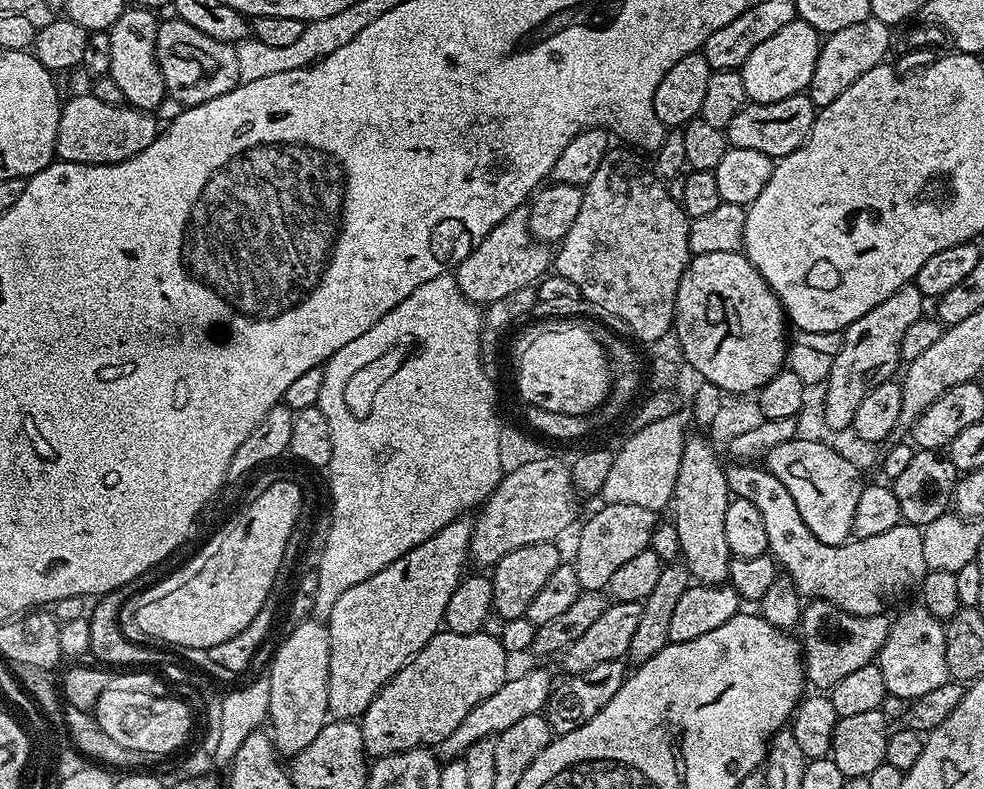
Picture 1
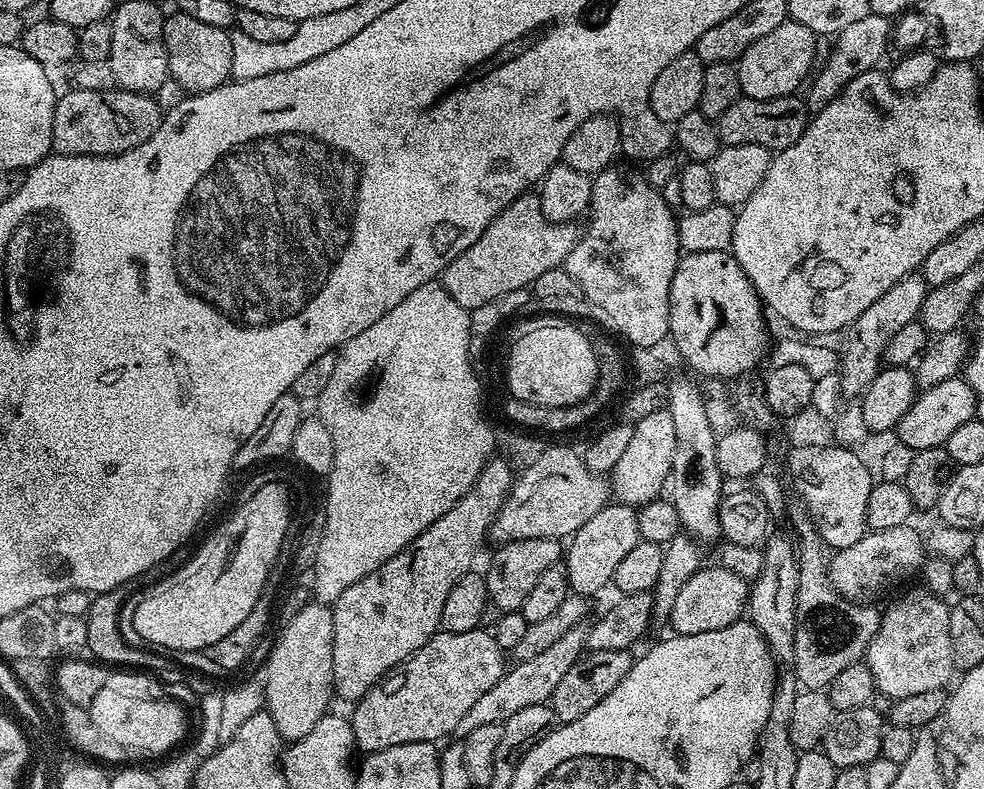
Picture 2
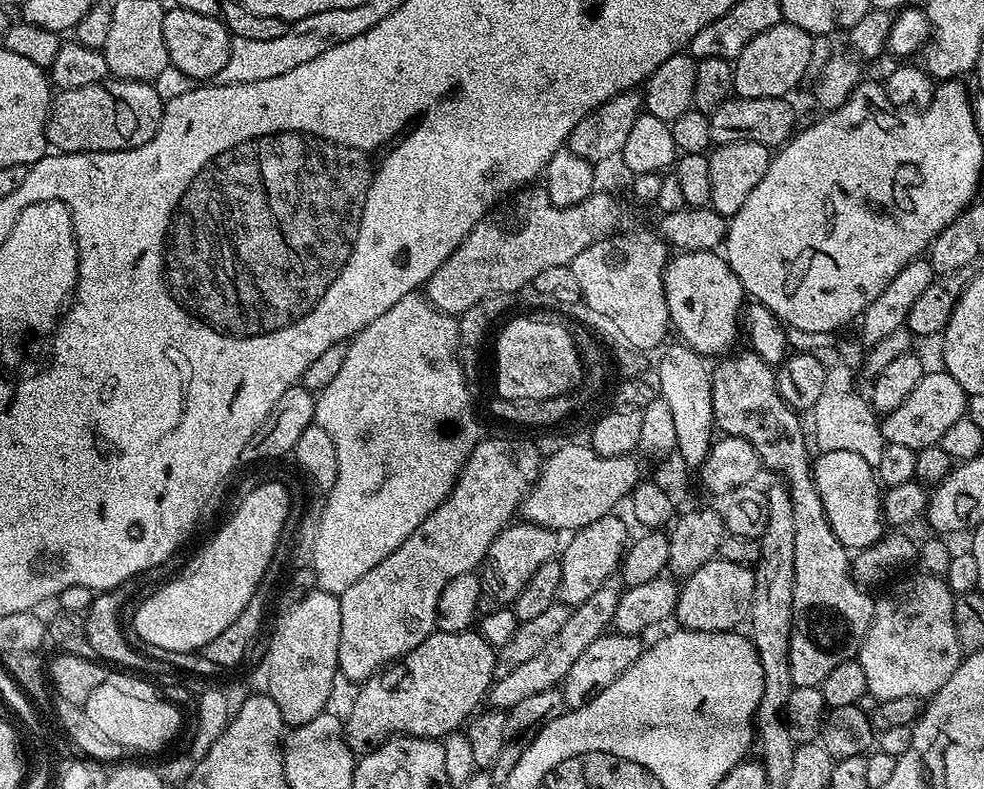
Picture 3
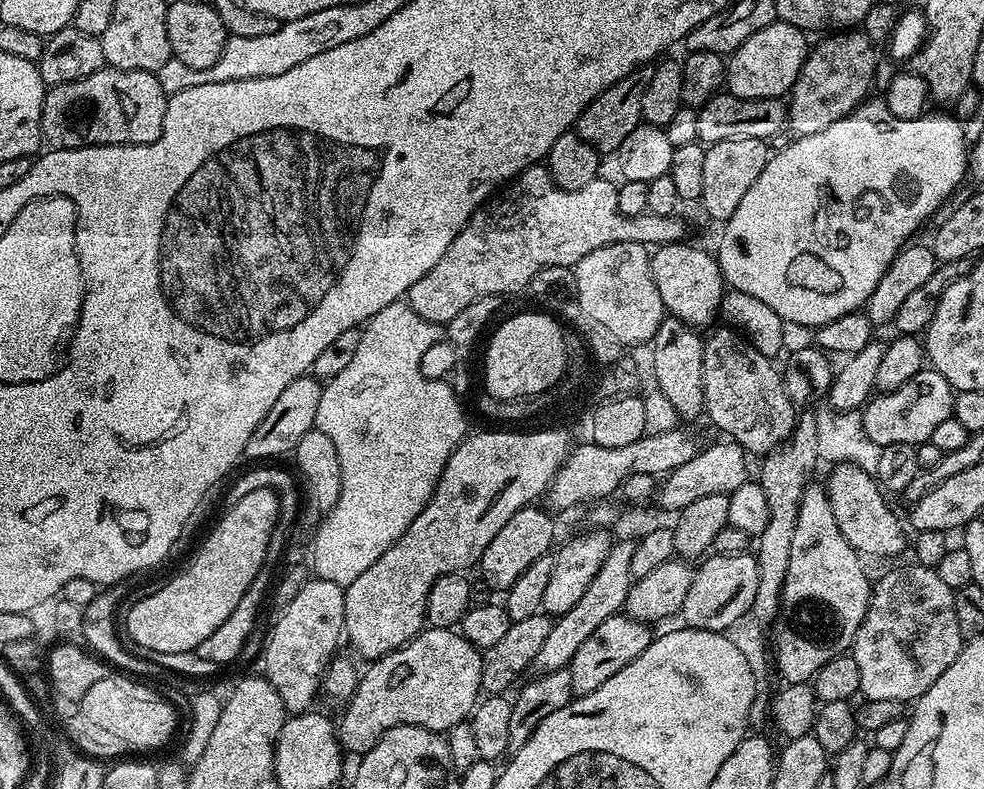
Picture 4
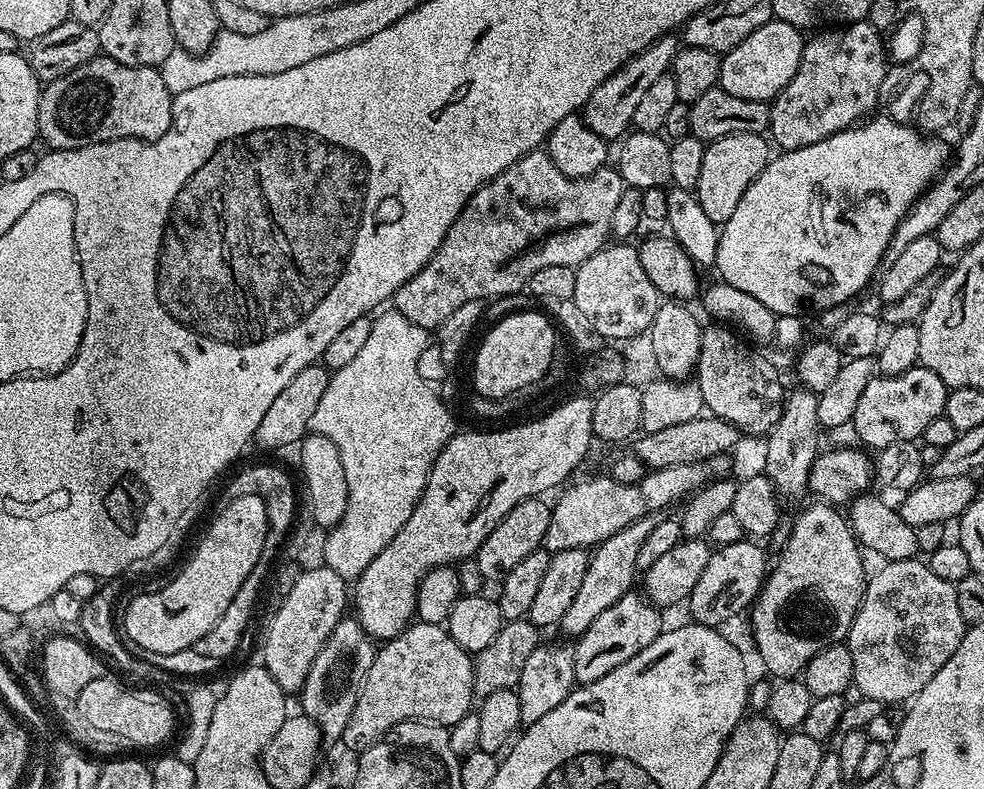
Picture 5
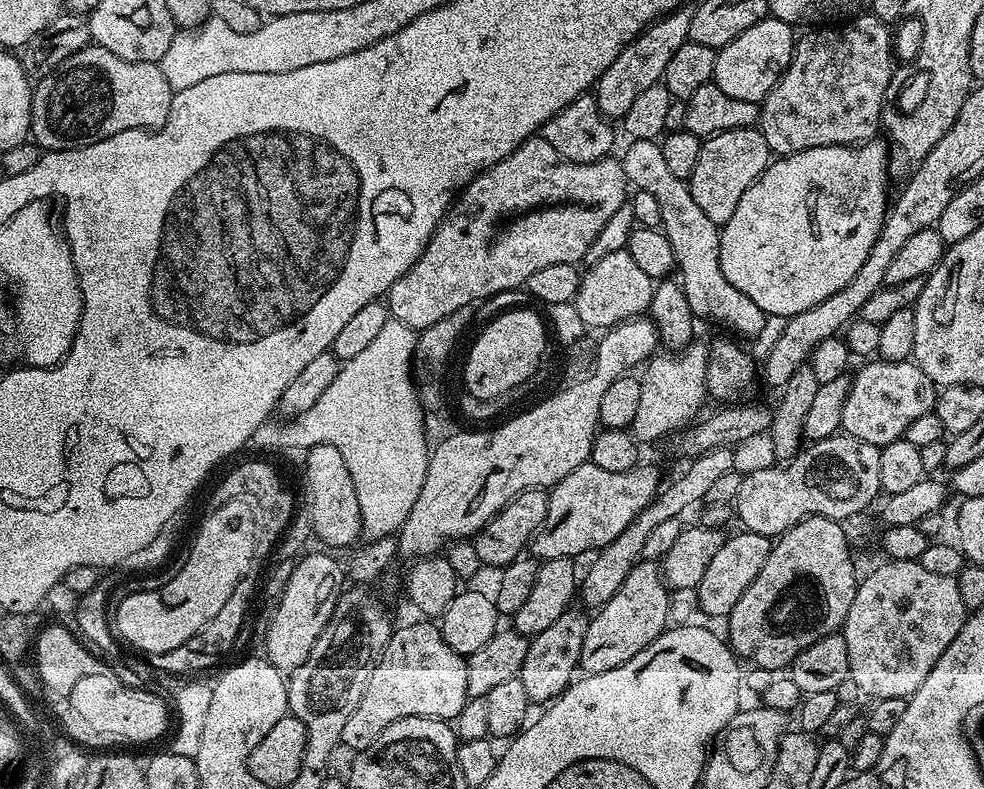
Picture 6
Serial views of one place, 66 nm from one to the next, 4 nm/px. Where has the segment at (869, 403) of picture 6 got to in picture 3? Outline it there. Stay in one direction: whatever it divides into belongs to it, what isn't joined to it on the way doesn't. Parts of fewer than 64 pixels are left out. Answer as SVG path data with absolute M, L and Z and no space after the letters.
M943 370L925 371L918 386L914 386L914 390L906 394L902 406L883 413L879 423L884 443L894 446L910 446L910 450L915 452L921 452L923 448L937 447L942 434L946 434L946 430L954 426L954 422L965 419L968 397L968 393L962 390L962 386L958 386L958 382L954 382L950 373Z

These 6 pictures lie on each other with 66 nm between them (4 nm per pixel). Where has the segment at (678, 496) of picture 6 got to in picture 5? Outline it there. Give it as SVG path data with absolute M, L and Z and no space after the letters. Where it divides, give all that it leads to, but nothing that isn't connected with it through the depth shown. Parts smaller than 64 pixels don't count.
M659 512L646 514L635 520L630 526L618 530L618 534L610 534L610 538L596 545L594 551L589 555L582 586L578 586L578 594L574 594L574 602L570 602L570 610L566 610L566 614L560 619L559 631L562 630L566 635L572 636L568 638L580 637L590 626L590 622L594 622L594 618L602 614L602 610L614 606L614 602L618 602L622 594L633 591L632 579L638 576L636 567L638 549L642 546L642 542L646 542L650 530L658 526L661 518Z

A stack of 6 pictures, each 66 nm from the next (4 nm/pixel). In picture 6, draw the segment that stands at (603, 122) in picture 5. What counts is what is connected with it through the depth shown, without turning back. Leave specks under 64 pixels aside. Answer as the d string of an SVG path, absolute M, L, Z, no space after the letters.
M681 6L674 9L637 34L624 47L622 54L618 54L614 62L610 62L610 66L594 85L596 105L603 116L613 122L619 121L626 114L626 110L630 110L638 94L642 94L642 90L663 81L666 62L670 62L670 57L678 51L678 46L682 46L689 39L691 17L691 7Z

